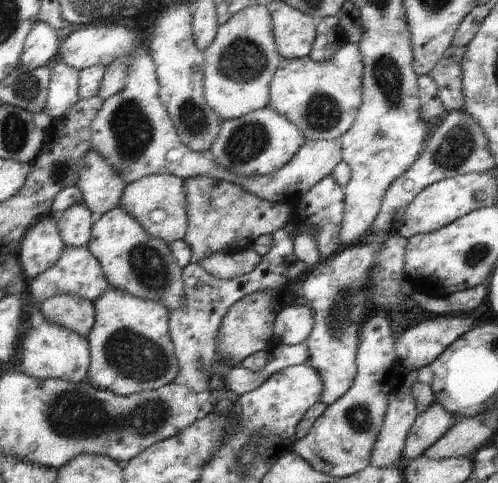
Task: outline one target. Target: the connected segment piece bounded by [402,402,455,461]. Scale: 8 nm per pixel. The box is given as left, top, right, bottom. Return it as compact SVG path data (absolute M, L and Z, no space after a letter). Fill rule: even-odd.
M434 402L425 412L419 413L410 428L405 441L402 457L409 461L424 455L424 452L437 442L455 422L438 402Z

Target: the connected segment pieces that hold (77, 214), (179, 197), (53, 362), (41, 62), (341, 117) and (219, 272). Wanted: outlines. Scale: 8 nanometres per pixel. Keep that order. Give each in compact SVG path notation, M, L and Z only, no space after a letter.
M82 203L64 211L54 211L51 216L65 246L87 247L95 217Z
M151 175L128 183L122 194L120 205L145 230L155 238L168 244L183 241L187 232L187 199L185 180L173 175Z
M45 320L26 332L20 344L22 373L36 379L66 379L74 383L86 380L90 365L89 343L75 331Z
M38 20L25 39L19 64L28 69L51 66L58 58L60 46L56 32Z
M347 41L329 60L282 58L269 85L269 106L296 126L307 141L338 140L350 131L360 109L363 73L359 47Z
M240 249L232 253L215 253L202 261L196 261L201 268L221 280L231 280L241 275L248 275L256 269L261 258L252 249Z

